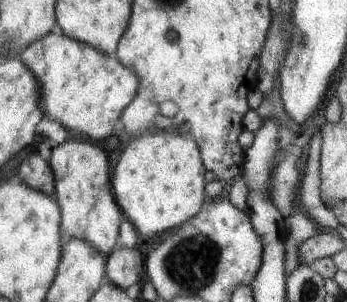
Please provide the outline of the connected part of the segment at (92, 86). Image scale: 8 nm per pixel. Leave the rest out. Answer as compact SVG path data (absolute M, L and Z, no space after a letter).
M58 29L27 46L19 54L19 59L31 70L37 80L41 93L39 106L43 116L58 122L67 132L78 132L96 144L112 136L115 121L121 118L122 111L134 100L138 92L139 80L133 69L126 68L114 56L108 56L72 37L67 37Z

